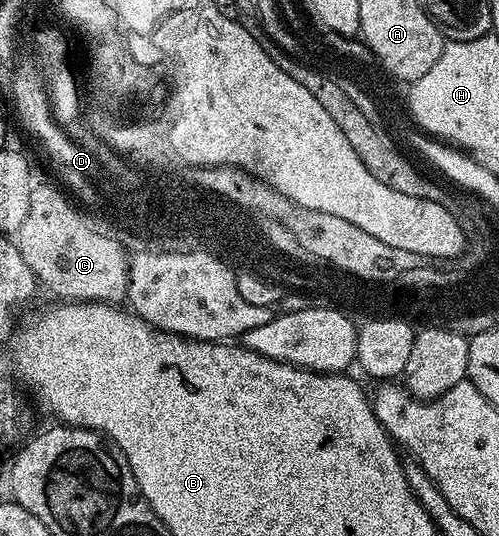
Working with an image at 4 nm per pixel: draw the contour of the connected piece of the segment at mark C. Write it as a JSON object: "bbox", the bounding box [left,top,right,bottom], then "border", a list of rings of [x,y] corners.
{"bbox":[17,184,128,303],"border":[[[36,184],[32,188],[29,215],[25,215],[25,223],[21,223],[17,244],[21,259],[25,259],[29,271],[33,271],[36,282],[64,302],[119,303],[127,296],[128,254],[119,254],[115,244],[95,236],[88,228],[84,210],[58,184]]]}

